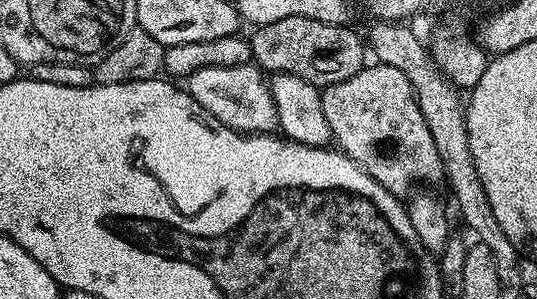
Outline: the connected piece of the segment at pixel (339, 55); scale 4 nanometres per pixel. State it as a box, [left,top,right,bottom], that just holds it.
[249,16,368,88]

